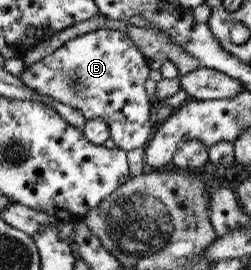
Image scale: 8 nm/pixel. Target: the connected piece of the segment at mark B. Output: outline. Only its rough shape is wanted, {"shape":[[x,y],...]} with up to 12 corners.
{"shape":[[98,29],[26,67],[33,93],[101,118],[116,147],[146,145],[149,62]]}

